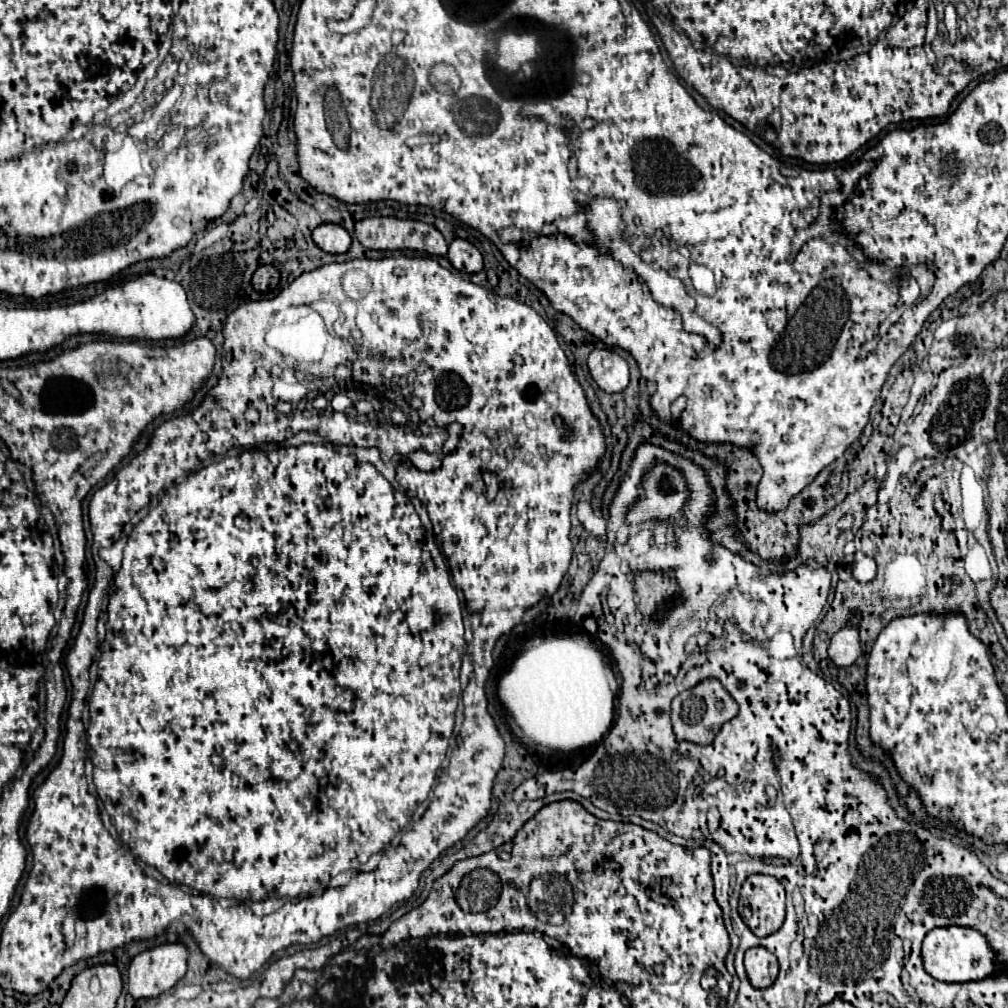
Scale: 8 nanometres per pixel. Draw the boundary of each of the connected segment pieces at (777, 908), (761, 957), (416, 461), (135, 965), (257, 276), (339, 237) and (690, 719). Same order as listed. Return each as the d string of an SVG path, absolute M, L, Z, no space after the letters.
M759 873L749 875L741 887L741 901L749 901L751 917L747 919L747 927L757 937L765 937L765 935L779 931L779 927L785 921L785 889L779 883L779 879L775 879L771 875L759 875Z
M765 947L747 949L745 969L747 969L749 981L753 983L753 987L761 987L761 989L773 985L777 979L777 973L779 973L777 957L773 953L769 953Z
M415 451L415 453L411 453L407 459L409 459L417 469L421 469L421 471L433 471L433 469L437 469L437 467L441 465L443 456L436 457L435 455L425 453L425 451Z
M161 943L133 957L129 965L129 991L135 999L157 997L169 991L187 971L189 951L183 943Z
M261 265L253 273L253 287L261 293L267 293L267 291L275 289L277 283L279 283L279 271L273 265Z
M323 223L313 231L313 241L327 253L345 253L351 245L351 235L341 225Z
M703 679L695 687L679 693L673 699L673 711L671 711L671 721L673 721L673 731L677 733L679 739L691 741L697 745L709 745L723 723L731 721L739 713L739 705L735 699L727 693L727 689L721 685L719 679Z

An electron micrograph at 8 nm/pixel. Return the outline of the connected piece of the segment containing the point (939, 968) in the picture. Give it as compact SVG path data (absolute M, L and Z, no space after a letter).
M937 927L929 931L923 939L923 949L921 949L921 959L925 971L947 983L965 983L965 981L977 981L985 979L987 975L993 975L997 971L997 959L993 949L987 945L987 939L973 929L965 927Z

